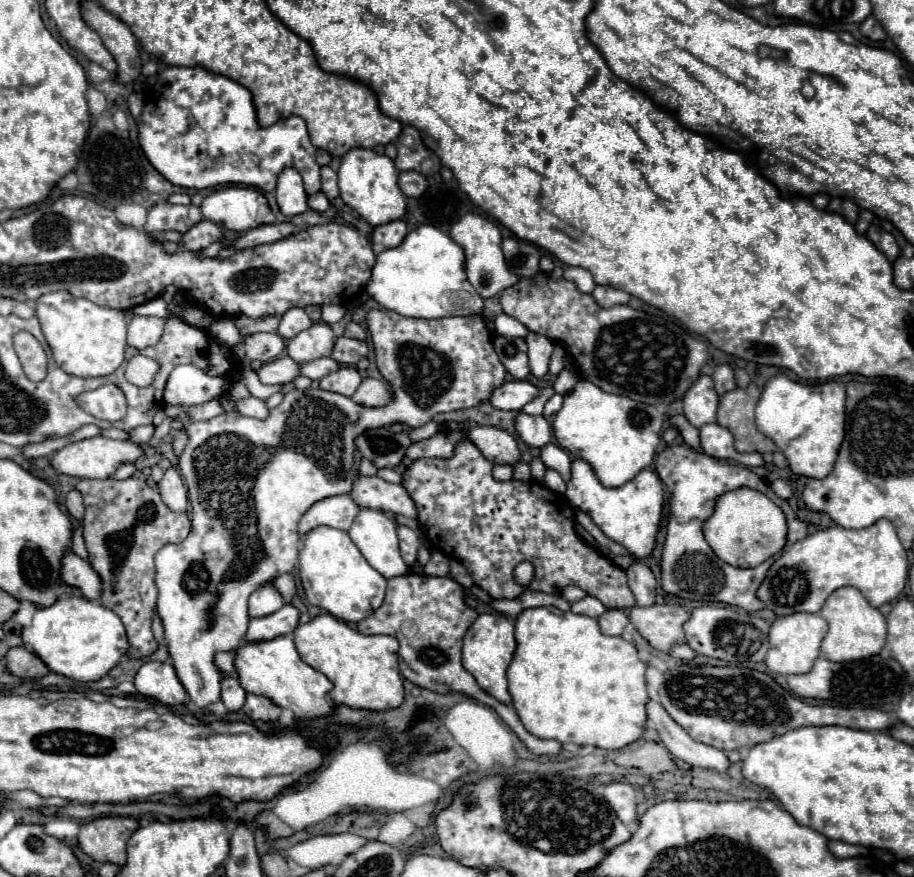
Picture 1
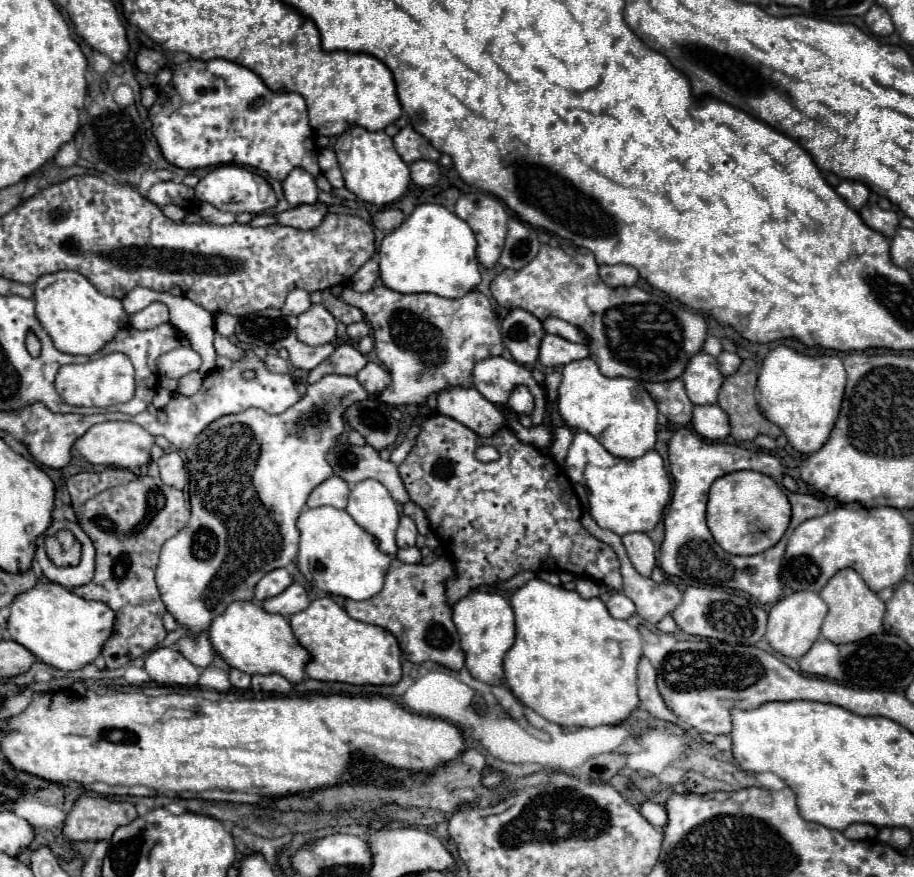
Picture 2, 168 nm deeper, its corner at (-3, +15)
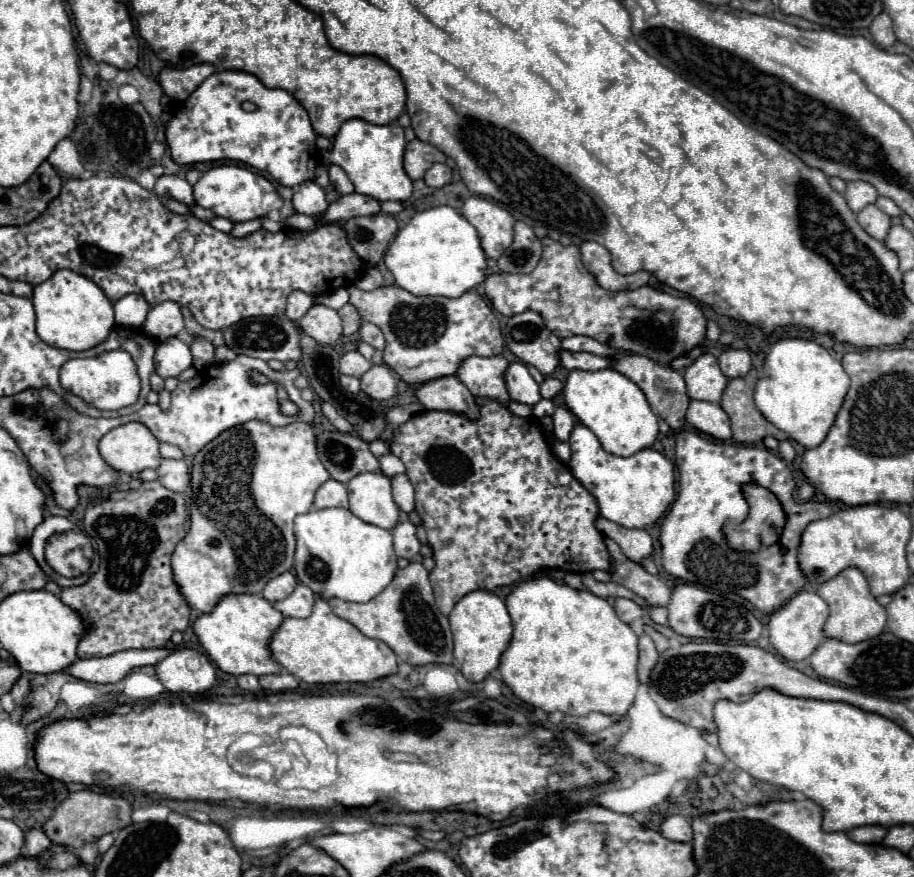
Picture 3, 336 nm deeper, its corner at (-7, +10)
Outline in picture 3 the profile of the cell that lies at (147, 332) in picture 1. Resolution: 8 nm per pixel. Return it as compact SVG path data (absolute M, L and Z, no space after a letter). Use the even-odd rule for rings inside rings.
M164 301L150 307L142 329L154 341L176 337L178 333L184 331L184 317L180 313L180 305L174 301Z

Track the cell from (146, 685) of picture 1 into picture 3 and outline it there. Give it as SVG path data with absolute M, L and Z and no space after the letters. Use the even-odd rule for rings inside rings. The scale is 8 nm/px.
M178 649L156 665L156 675L172 693L204 693L216 683L216 669L196 649Z

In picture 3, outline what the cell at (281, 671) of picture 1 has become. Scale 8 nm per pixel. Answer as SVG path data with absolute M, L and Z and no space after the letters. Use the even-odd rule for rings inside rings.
M224 595L216 603L216 607L210 613L202 613L194 621L194 633L208 653L208 657L230 675L268 675L268 673L280 673L282 667L272 661L272 655L268 653L268 641L272 633L280 627L280 621L284 621L284 615L272 607L270 601L266 601L262 595Z

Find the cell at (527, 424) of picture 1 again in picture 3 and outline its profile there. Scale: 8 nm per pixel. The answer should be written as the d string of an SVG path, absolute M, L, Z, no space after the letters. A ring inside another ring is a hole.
M510 363L508 369L504 371L504 379L506 379L508 393L514 401L526 403L526 405L536 405L542 399L538 383L532 379L532 375L528 373L528 367L524 363Z

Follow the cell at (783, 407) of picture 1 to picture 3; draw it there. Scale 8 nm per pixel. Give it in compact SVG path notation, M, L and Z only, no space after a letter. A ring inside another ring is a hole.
M780 339L764 359L754 393L758 410L772 425L804 447L816 447L828 435L832 421L846 397L850 377L822 345L808 339Z

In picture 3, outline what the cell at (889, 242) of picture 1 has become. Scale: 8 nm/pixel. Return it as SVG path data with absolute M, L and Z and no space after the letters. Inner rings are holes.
M866 205L858 215L856 219L860 221L860 227L870 235L870 237L876 237L878 241L884 241L886 235L888 235L888 229L890 229L890 217L880 211L876 205Z

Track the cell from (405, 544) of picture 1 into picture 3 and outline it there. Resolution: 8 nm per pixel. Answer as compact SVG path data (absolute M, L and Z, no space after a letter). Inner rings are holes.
M404 521L404 523L398 523L394 529L392 529L392 537L394 537L394 553L398 557L404 557L404 559L414 559L420 551L420 541L416 537L416 527L410 523L410 521Z

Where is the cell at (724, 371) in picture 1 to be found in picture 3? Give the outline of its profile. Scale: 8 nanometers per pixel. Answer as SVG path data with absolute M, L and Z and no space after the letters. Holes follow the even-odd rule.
M724 349L718 357L718 363L720 363L720 371L728 379L744 377L752 367L750 353L748 351L738 351L738 349Z

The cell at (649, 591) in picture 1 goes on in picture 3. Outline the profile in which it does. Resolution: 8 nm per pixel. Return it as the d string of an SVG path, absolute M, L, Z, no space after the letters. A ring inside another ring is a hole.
M598 517L596 527L606 535L612 537L612 541L616 541L622 549L622 553L632 559L632 561L640 561L644 557L652 555L652 539L644 529L628 529L622 525L616 525L604 517Z

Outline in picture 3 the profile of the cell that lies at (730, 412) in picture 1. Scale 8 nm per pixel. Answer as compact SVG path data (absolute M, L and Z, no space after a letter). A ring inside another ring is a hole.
M752 369L746 377L730 379L728 387L724 389L724 397L720 401L722 409L728 413L732 423L732 437L738 443L758 443L766 435L776 437L778 441L788 439L788 435L776 429L754 405L754 387L758 381L756 369Z

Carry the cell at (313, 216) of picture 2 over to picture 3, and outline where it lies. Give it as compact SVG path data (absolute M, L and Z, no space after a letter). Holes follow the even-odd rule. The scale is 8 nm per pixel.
M350 193L350 195L342 195L336 203L330 203L330 207L324 213L322 223L332 223L332 221L344 221L350 217L358 217L358 215L376 215L380 213L380 201L372 199L368 195L360 195L360 193Z

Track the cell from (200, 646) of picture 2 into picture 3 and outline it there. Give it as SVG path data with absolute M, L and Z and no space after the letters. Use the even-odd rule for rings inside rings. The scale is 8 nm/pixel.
M128 649L102 659L78 659L66 669L66 673L88 683L118 683L134 667L156 665L168 653L172 653L172 649Z

